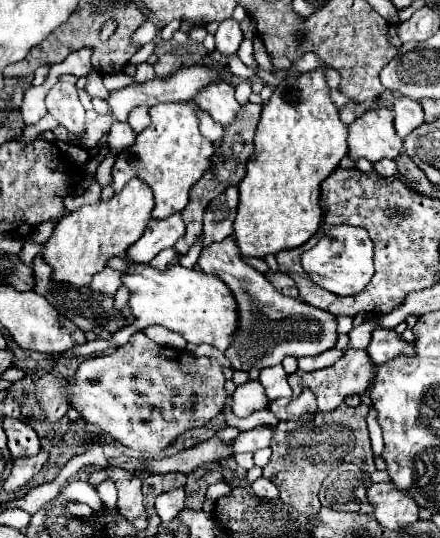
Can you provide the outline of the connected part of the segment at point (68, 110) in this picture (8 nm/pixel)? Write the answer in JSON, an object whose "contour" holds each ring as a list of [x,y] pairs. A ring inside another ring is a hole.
{"contour":[[[59,81],[45,97],[45,105],[49,113],[67,127],[69,133],[81,135],[85,131],[85,109],[79,101],[77,87],[65,81]]]}

